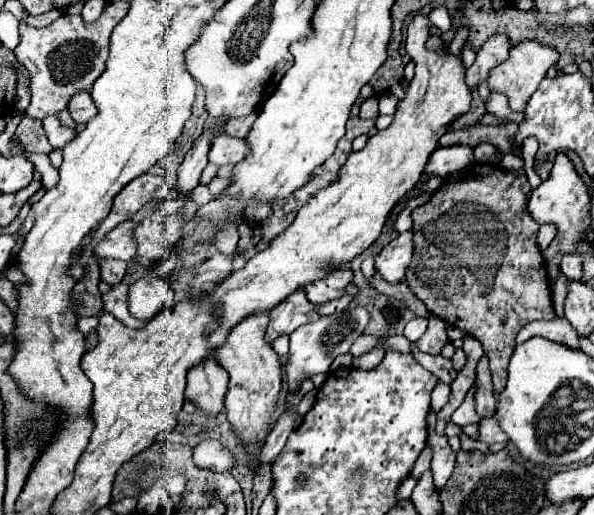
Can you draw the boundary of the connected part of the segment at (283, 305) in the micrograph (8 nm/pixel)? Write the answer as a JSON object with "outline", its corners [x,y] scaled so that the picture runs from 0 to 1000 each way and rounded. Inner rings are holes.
{"outline":[[[500,563],[487,571],[476,586],[470,586],[456,606],[453,606],[453,633],[446,649],[446,664],[460,668],[460,660],[473,649],[490,649],[497,637],[503,637],[513,625],[524,625],[537,610],[530,606],[530,594],[513,579],[510,563]]]}

